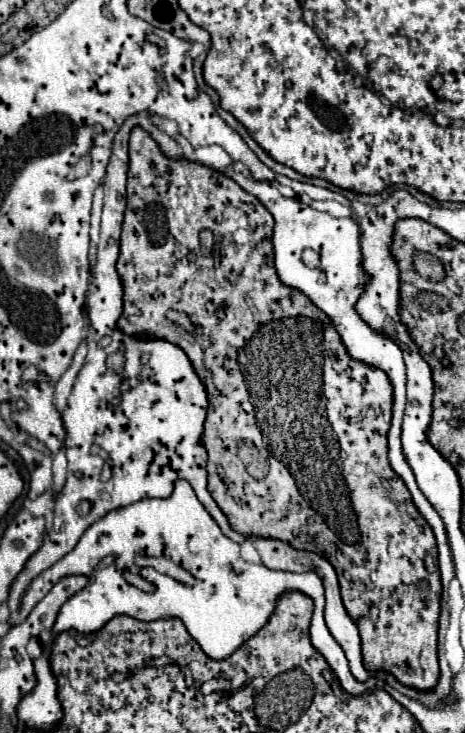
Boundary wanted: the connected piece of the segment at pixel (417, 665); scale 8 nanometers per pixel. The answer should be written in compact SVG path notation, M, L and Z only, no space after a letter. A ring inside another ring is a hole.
M134 128L130 136L130 170L128 170L128 204L124 210L124 224L122 224L122 238L120 238L120 258L118 258L118 272L124 284L124 312L118 320L118 328L134 338L140 340L166 340L170 344L180 346L188 360L192 362L196 374L204 382L206 374L212 378L212 384L218 392L218 398L210 400L210 410L206 414L204 424L204 436L202 444L208 450L208 484L210 494L220 506L220 510L226 514L230 526L246 536L268 536L278 538L294 548L310 550L320 556L324 556L338 572L340 590L342 590L342 602L348 610L350 618L356 622L362 638L362 658L364 666L368 670L388 670L394 674L402 684L414 686L418 690L430 690L438 682L438 656L436 656L436 640L438 640L438 616L440 616L440 572L428 572L426 568L426 554L432 556L436 562L436 540L432 536L432 528L424 524L424 518L420 512L416 512L416 506L412 504L412 496L408 496L408 488L400 484L400 478L392 468L388 468L388 424L392 418L392 384L384 372L376 368L368 368L366 364L360 364L358 360L352 360L348 352L344 352L344 344L340 344L340 334L302 292L296 292L294 288L288 288L280 284L276 270L274 270L274 252L272 252L272 228L274 220L272 214L248 192L244 192L232 178L224 176L218 170L206 168L202 164L190 162L190 160L168 160L158 144L142 130ZM210 230L214 238L220 238L218 250L220 250L220 264L212 264L212 258L204 258L200 254L200 232ZM238 230L248 232L248 240L238 242L234 240L234 234ZM168 312L182 312L188 316L192 326L180 326L176 322L168 320ZM420 582L426 582L428 588L422 590Z

